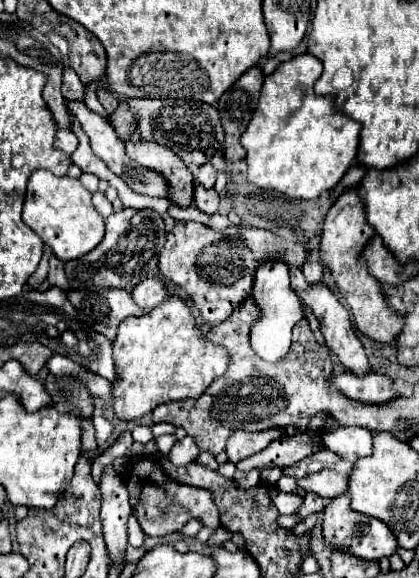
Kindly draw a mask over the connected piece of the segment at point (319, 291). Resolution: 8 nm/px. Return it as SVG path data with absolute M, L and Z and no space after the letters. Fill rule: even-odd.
M289 266L289 276L291 276L291 288L293 292L313 310L313 314L317 316L319 324L321 324L321 332L325 336L325 344L329 350L333 350L339 358L339 362L347 368L347 372L355 374L355 376L363 376L363 374L369 374L371 372L371 366L369 366L369 360L365 356L365 350L359 342L359 338L355 336L355 330L353 330L353 324L351 324L351 318L349 318L349 312L347 308L337 300L337 296L327 288L323 286L321 282L317 284L307 284L305 278L303 278L303 272L301 268L295 268L295 266Z

